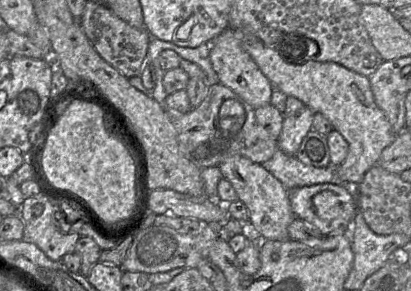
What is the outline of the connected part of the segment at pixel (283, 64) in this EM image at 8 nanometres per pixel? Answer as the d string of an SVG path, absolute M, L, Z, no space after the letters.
M243 36L243 48L273 87L286 96L299 99L314 113L323 114L348 143L348 154L337 167L341 184L357 186L365 173L378 163L380 155L395 138L385 114L376 105L368 77L335 62L306 61L293 63L283 54L264 45L255 37Z

